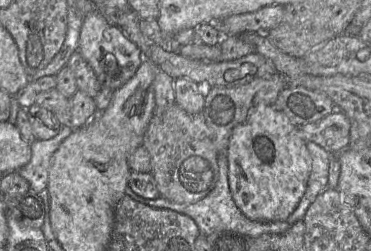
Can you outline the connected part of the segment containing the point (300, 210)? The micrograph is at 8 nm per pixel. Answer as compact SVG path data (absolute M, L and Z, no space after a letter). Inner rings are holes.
M312 141L306 144L312 160L311 172L303 197L286 220L290 225L297 221L303 221L310 205L321 192L328 188L329 165L333 153L329 153Z

